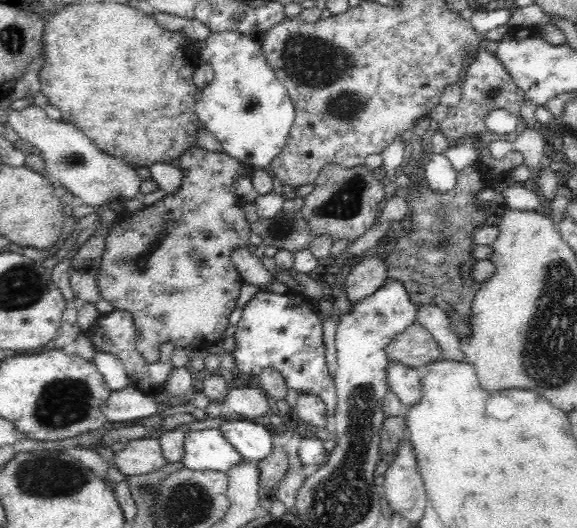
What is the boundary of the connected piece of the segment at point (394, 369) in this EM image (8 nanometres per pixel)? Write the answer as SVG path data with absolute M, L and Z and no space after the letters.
M388 358L386 373L389 391L398 397L404 411L420 400L421 378L417 369Z

